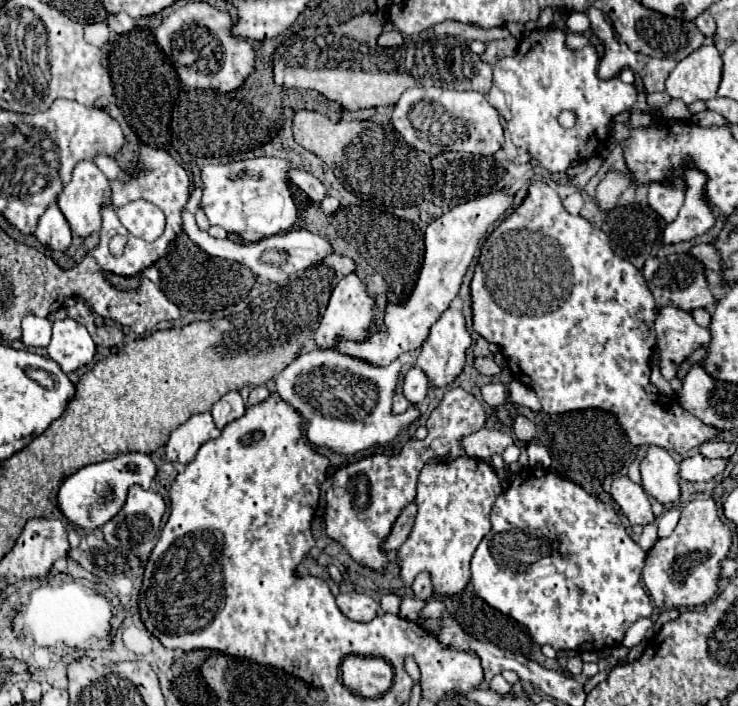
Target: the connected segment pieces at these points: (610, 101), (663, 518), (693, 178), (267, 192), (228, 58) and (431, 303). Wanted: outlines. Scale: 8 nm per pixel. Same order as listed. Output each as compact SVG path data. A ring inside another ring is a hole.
M561 28L529 32L519 42L515 56L505 56L493 64L493 88L487 94L489 104L505 118L513 144L517 148L529 152L539 162L539 166L543 166L547 172L565 172L573 162L589 160L597 150L597 144L601 144L601 148L605 146L613 118L621 112L633 110L637 104L637 90L633 84L623 84L619 78L601 80L597 76L599 54L597 54L595 46L571 50L565 44L565 38L567 38L567 34ZM563 110L575 112L577 122L573 128L563 128L557 122L557 116Z
M675 506L669 508L669 510L665 510L661 516L657 516L655 522L659 526L659 536L669 536L673 532L673 528L677 526L679 516L681 516L681 510L675 508Z
M693 164L685 166L685 202L679 210L675 222L671 222L663 232L663 242L675 244L683 240L691 240L695 236L705 234L715 218L707 200L707 176Z
M253 158L223 166L203 166L201 206L211 224L237 234L243 242L259 242L267 236L285 234L297 222L297 204L289 184L291 162L285 158Z
M189 2L163 18L161 26L155 30L155 40L185 86L231 92L245 82L255 64L251 44L231 36L231 24L233 20L227 12L205 2Z
M503 188L487 196L479 196L471 202L459 204L441 218L433 220L425 230L425 260L411 296L403 304L387 304L383 326L381 330L373 330L371 340L365 340L363 344L347 344L347 340L339 340L337 350L349 356L359 356L371 364L389 364L403 352L419 348L425 342L429 328L439 320L439 316L449 308L451 300L459 294L463 276L477 256L479 240L487 234L493 222L499 222L509 212L509 208L513 206L513 198L515 192L511 188Z

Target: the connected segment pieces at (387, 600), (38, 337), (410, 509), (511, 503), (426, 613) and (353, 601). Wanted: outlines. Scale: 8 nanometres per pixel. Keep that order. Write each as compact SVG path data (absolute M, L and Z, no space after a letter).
M385 594L381 596L381 610L383 612L389 612L389 614L399 614L399 608L401 608L401 598L395 596L395 594Z
M27 314L23 318L23 338L21 340L25 346L45 348L51 340L51 322L47 318Z
M411 502L411 504L401 512L401 516L397 518L397 522L395 522L395 526L393 526L393 530L391 530L391 536L387 536L387 540L385 540L385 544L383 544L385 550L397 550L397 548L409 538L411 528L413 528L413 524L415 524L415 516L417 516L417 504Z
M523 470L497 498L491 524L491 532L471 560L473 590L489 606L527 626L535 644L549 644L557 652L619 646L633 622L653 614L653 602L641 584L647 552L627 534L615 508L587 494L579 484L551 470Z
M429 600L429 602L421 608L419 618L439 618L439 616L443 614L443 610L445 610L443 602L439 602L439 600Z
M341 592L337 596L337 606L355 622L369 622L377 616L377 602L365 592Z

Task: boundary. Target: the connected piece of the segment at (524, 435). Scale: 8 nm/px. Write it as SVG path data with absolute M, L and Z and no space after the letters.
M517 416L515 418L515 424L513 424L513 430L517 434L517 440L529 444L531 440L537 438L537 428L535 428L535 422L531 422L529 418L525 416Z

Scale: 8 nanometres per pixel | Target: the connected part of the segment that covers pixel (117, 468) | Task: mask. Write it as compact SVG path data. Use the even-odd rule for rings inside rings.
M141 452L121 454L107 462L89 464L85 468L81 468L79 472L75 472L73 476L69 476L61 484L59 496L57 496L59 508L61 508L63 516L69 522L77 524L79 528L85 528L85 530L99 528L107 520L111 520L111 516L115 516L115 512L119 512L129 486L139 484L143 488L151 488L155 474L157 474L157 466L155 466L153 458L149 454L141 454Z

